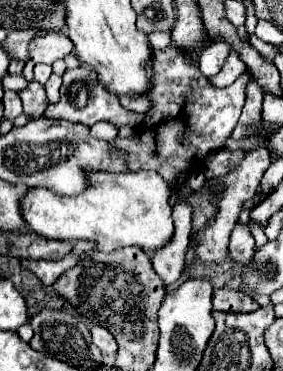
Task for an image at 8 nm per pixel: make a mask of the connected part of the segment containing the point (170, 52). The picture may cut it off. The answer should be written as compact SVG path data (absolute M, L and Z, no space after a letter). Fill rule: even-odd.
M167 47L165 51L153 51L151 61L155 85L147 97L155 107L147 113L145 129L155 135L139 135L135 139L119 137L111 145L129 155L127 167L131 171L153 169L171 185L175 177L189 175L193 171L193 163L201 163L207 153L225 147L225 141L231 137L245 103L249 72L243 73L235 85L229 85L227 89L215 89L197 69L197 65L191 65L191 61L187 61L179 49Z

